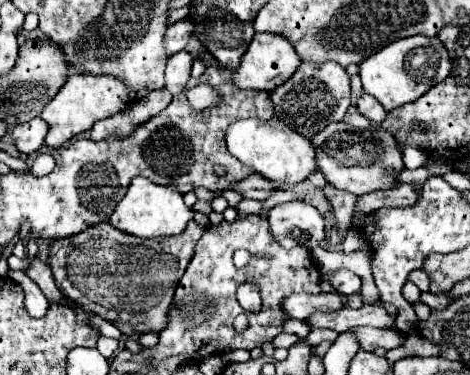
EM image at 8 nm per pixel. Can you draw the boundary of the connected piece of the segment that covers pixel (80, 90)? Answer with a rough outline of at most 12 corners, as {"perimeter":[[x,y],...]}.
{"perimeter":[[73,73],[41,111],[45,145],[129,109],[109,75]]}

